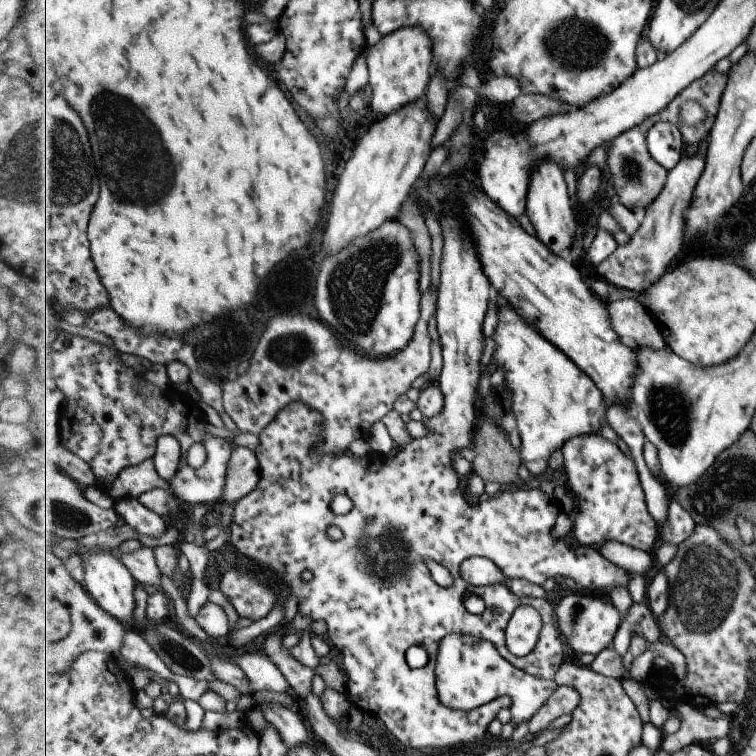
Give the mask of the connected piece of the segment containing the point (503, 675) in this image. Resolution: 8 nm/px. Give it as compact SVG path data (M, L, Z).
M453 633L439 645L433 674L437 678L439 702L452 710L470 711L498 696L508 695L511 699L511 721L515 726L521 722L529 723L559 685L555 680L540 679L517 668L501 656L494 642L463 633Z

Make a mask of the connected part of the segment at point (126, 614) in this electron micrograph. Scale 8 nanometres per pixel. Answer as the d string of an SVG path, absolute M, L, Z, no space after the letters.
M101 550L97 553L81 554L86 568L84 587L90 592L90 595L108 612L121 621L124 625L132 627L134 616L136 615L136 600L134 597L136 578L130 573L130 570L115 557L109 550Z

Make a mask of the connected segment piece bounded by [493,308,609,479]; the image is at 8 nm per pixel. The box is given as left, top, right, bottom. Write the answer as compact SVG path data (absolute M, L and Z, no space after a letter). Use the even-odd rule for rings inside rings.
M501 310L499 328L493 338L499 344L494 352L496 368L505 371L504 380L514 394L513 412L522 438L522 463L532 478L541 478L555 451L571 439L600 434L609 408L598 383L555 348L537 330L529 328L515 310Z

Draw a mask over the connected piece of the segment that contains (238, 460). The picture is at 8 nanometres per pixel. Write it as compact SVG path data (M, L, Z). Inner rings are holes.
M234 447L230 458L230 468L224 495L222 496L221 520L219 524L206 527L202 543L217 538L223 528L229 529L233 522L236 502L253 492L261 480L259 461L254 449L247 447Z

